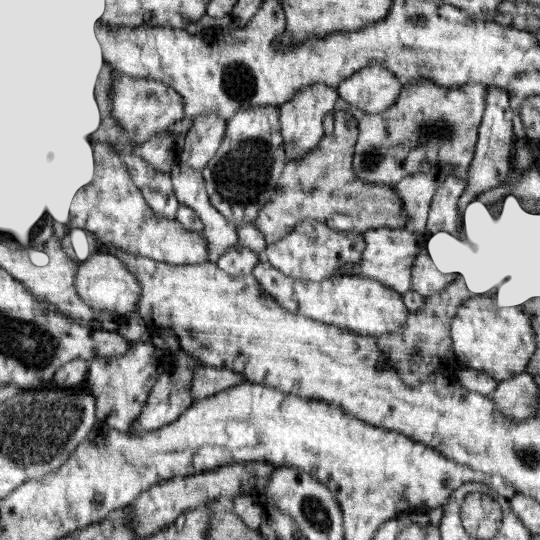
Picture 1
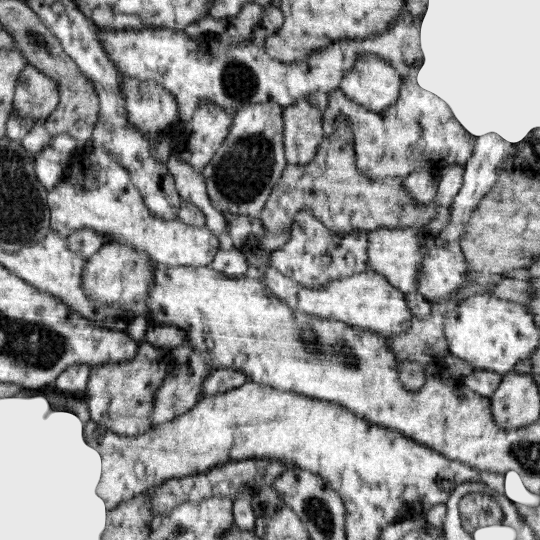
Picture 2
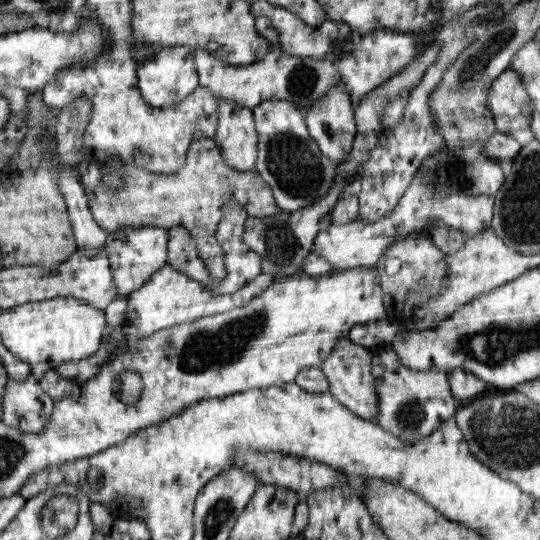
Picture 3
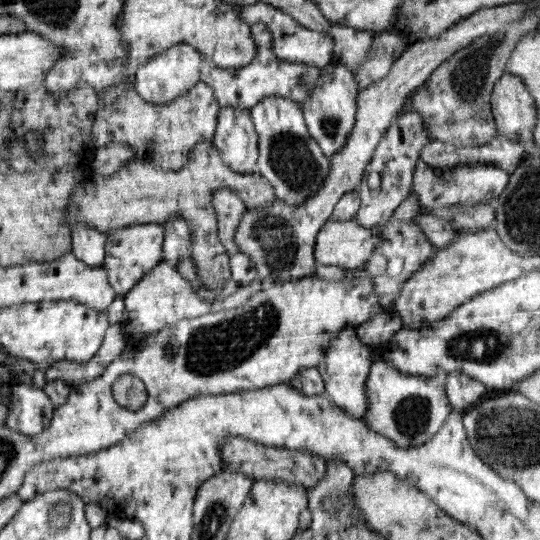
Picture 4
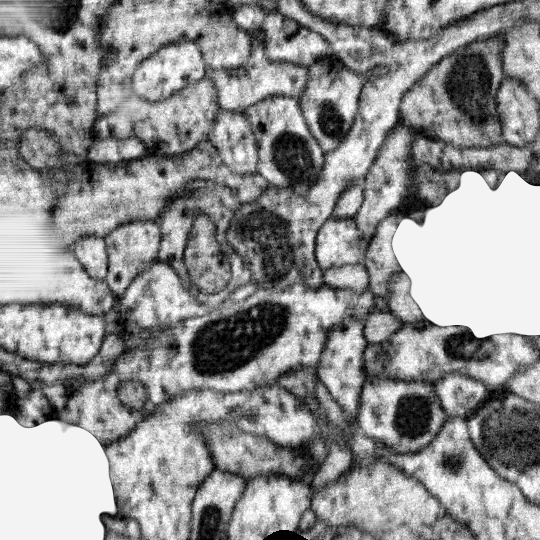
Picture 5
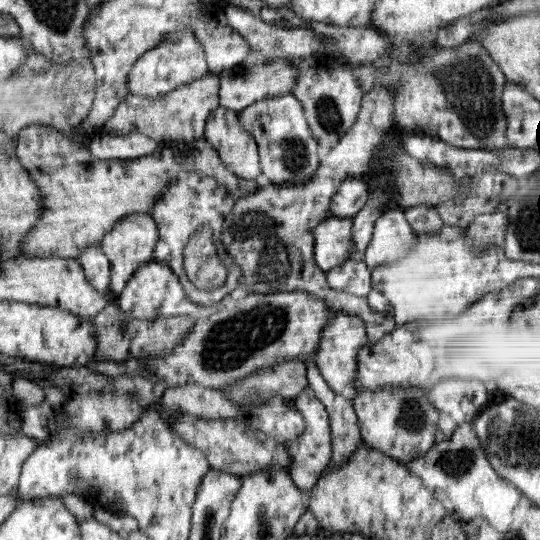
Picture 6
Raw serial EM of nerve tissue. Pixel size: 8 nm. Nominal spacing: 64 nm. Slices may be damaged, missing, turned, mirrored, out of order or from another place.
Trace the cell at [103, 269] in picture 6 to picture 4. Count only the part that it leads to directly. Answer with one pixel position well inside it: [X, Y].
[90, 246]

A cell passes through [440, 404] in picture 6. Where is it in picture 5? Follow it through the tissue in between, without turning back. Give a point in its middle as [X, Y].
[460, 395]

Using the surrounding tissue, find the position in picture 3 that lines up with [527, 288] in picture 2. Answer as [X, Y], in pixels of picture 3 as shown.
[12, 288]

